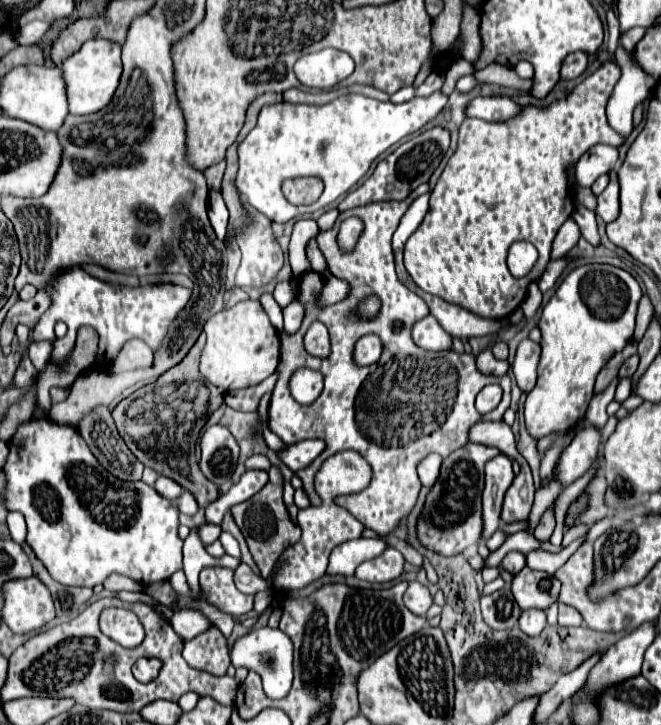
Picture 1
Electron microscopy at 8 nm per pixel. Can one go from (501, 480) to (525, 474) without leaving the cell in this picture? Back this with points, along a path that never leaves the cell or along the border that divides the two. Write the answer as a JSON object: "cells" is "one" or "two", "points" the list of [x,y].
{"cells":"two","points":[[503,524],[500,515],[502,512],[504,497],[507,493],[507,490],[509,489],[509,486],[511,486],[516,476]]}

